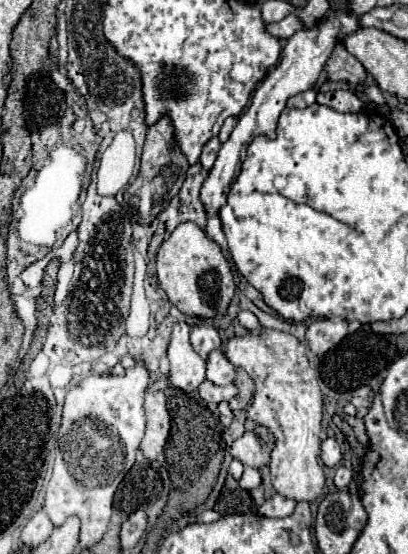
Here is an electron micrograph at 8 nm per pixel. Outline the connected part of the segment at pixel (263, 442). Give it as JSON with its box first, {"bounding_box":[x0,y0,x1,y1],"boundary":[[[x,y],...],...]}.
{"bounding_box":[230,428,272,468],"boundary":[[[252,428],[244,432],[234,444],[230,446],[232,458],[240,460],[244,466],[252,468],[262,468],[270,462],[270,452],[272,452],[272,438],[266,428]]]}

